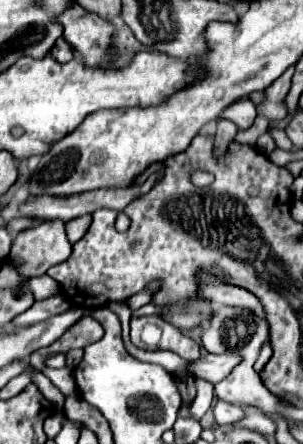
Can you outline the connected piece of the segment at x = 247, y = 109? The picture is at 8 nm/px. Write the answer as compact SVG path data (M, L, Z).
M249 98L237 100L235 104L231 104L227 110L221 112L219 120L229 120L235 122L239 130L247 130L251 128L253 120L255 120L255 102Z

